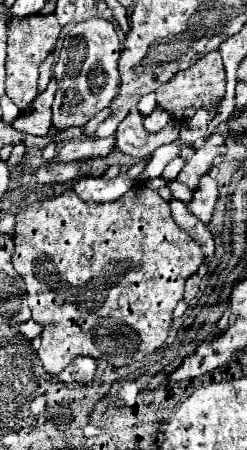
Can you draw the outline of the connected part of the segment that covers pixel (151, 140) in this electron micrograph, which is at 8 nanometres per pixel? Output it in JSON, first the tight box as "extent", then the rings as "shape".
{"extent":[115,112,179,158],"shape":[[[129,112],[121,120],[121,124],[115,132],[115,142],[123,154],[133,156],[133,158],[145,158],[145,156],[153,154],[155,148],[159,148],[161,144],[173,142],[177,138],[177,134],[179,134],[179,126],[173,122],[167,124],[161,132],[149,134],[143,128],[141,112]]]}

